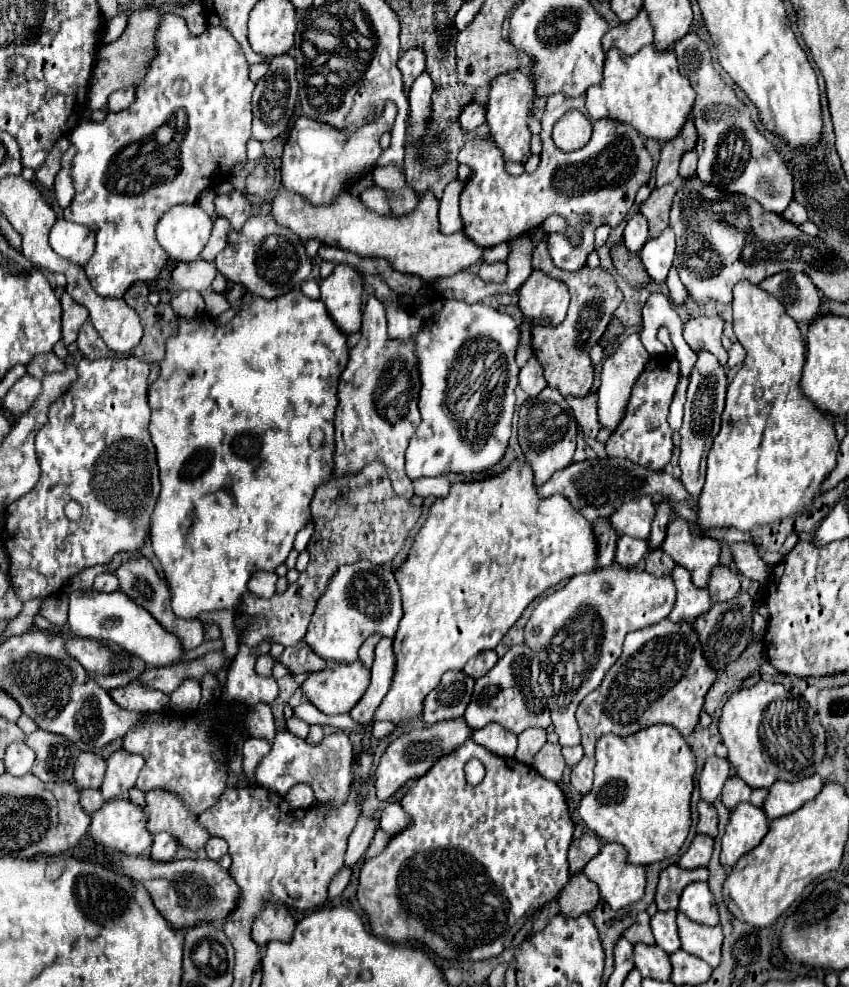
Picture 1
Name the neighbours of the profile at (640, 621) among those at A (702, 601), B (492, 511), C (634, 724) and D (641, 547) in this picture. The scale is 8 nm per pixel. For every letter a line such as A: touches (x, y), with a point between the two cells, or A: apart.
A: touches (675, 595)
B: touches (582, 573)
C: touches (606, 673)
D: touches (622, 567)

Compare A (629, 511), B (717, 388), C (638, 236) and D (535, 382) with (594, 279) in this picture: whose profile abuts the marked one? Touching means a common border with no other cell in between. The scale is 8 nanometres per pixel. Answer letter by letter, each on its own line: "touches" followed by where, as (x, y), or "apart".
A: apart
B: apart
C: apart
D: touches (541, 367)

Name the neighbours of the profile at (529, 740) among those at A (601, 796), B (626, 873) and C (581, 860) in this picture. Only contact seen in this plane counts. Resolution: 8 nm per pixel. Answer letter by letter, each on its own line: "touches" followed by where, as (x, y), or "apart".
A: apart
B: apart
C: apart

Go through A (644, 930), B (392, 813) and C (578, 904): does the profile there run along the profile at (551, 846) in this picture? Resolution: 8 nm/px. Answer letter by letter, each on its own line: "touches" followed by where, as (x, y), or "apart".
A: apart
B: touches (408, 818)
C: touches (563, 887)

